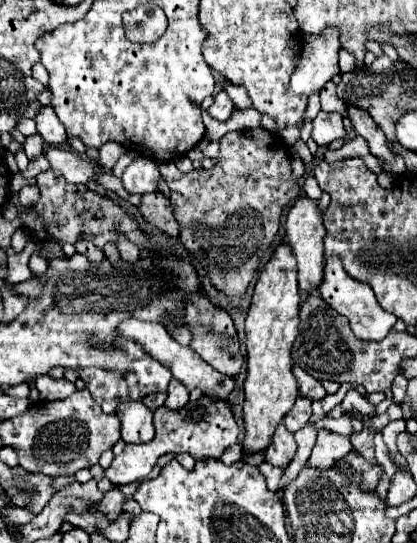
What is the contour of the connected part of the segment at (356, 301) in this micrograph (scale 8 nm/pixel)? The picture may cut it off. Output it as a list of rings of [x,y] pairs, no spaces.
[[[331,257],[331,259],[325,261],[325,275],[323,275],[323,283],[321,283],[321,287],[319,287],[319,293],[321,293],[321,297],[323,297],[337,313],[341,313],[341,315],[347,317],[347,321],[349,321],[353,333],[355,333],[357,337],[365,339],[365,341],[381,341],[381,339],[391,331],[391,327],[393,327],[395,321],[397,321],[395,315],[391,315],[391,313],[387,313],[387,311],[381,309],[381,305],[379,305],[377,299],[375,299],[373,289],[371,289],[367,283],[355,281],[355,279],[351,279],[351,277],[345,273],[345,269],[343,269],[343,265],[341,265],[341,261],[339,261],[337,257]]]

